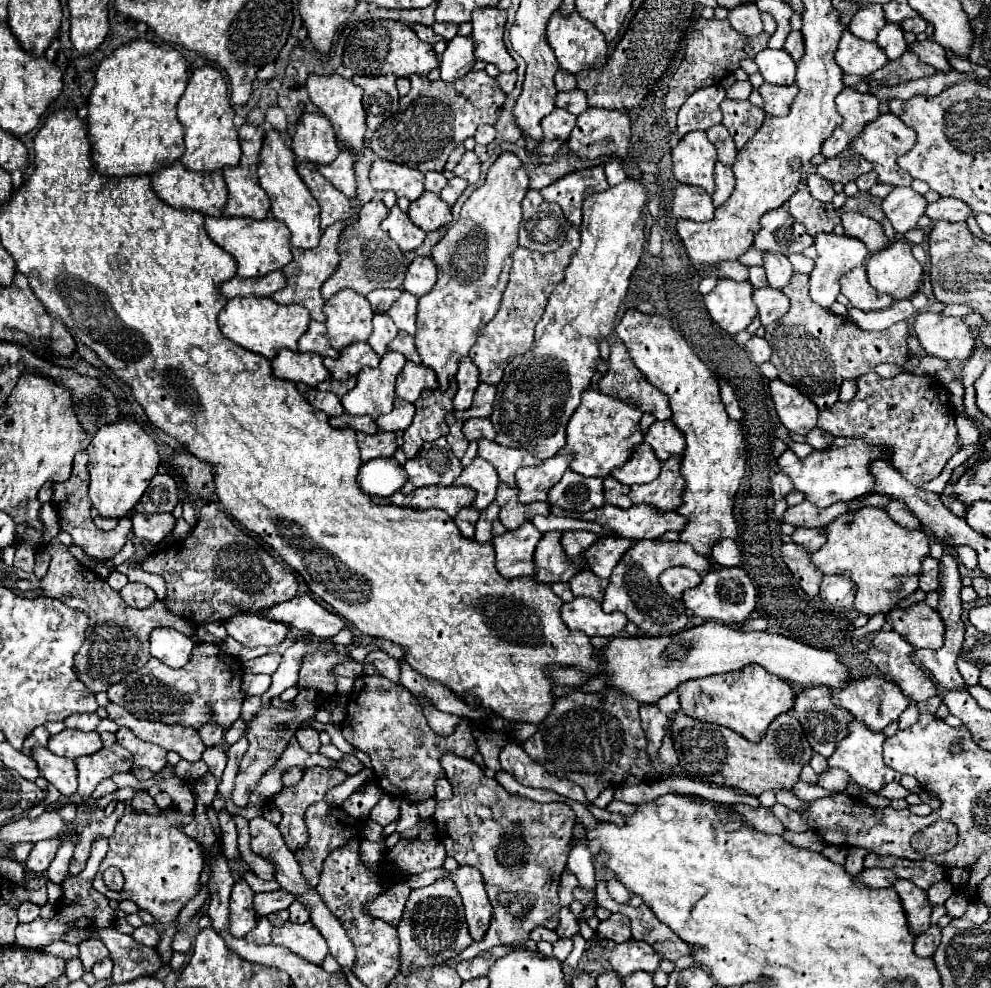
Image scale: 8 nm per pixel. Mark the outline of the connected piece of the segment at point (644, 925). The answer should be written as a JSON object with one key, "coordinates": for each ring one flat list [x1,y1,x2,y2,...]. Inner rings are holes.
{"coordinates":[[604,882,596,886,596,901,599,906,612,913,626,914,631,921,632,937,637,941,641,941,642,937,662,958,676,960,682,956,690,956,690,948,686,948,686,942,682,942,670,928,666,928,644,904,634,908,617,903,606,892]]}

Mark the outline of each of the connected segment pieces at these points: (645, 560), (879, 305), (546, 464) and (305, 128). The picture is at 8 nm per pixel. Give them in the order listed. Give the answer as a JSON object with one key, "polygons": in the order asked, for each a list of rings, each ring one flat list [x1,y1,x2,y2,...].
{"polygons":[[[638,540,634,542,634,548,626,552,626,556,618,562,610,576,610,584,606,588,602,608,606,612,622,612,628,616,630,622,634,622,644,634,650,636,670,636,678,634,686,628,688,616,686,606,680,600,670,598,660,582,658,576,666,570,676,566,688,567,700,574,706,574,711,570,710,558,696,554,690,544,684,542,658,542,658,540]],[[858,266,854,268,852,272,844,274,840,278,840,292,850,300,850,304,858,310,884,310,892,304,890,296,886,294,880,294,878,290,874,290,870,284,868,284,868,278,866,278,866,268,864,266]],[[552,456,544,460,540,466,518,468,516,484,518,484,518,502,532,504,532,502,548,502,548,490,558,484,562,474,568,470,572,456]],[[302,114,292,136,292,152,300,160,330,164,340,154,332,124,322,114]]]}

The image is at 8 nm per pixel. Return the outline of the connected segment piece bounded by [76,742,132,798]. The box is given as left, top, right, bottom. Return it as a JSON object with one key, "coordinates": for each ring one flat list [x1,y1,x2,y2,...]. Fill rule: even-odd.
{"coordinates":[[118,742,110,748,102,748,94,756,82,756,76,760,78,766,78,796,88,798,96,786,116,772,130,772,132,754,126,752]]}

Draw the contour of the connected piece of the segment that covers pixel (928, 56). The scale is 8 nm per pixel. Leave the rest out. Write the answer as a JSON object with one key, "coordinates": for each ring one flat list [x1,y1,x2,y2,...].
{"coordinates":[[930,38,916,40,914,44,908,46,908,50,912,50,924,64,934,66,936,70,942,70,942,72,950,70,950,64,948,64,948,58,946,58,946,50,938,42,934,42]]}

